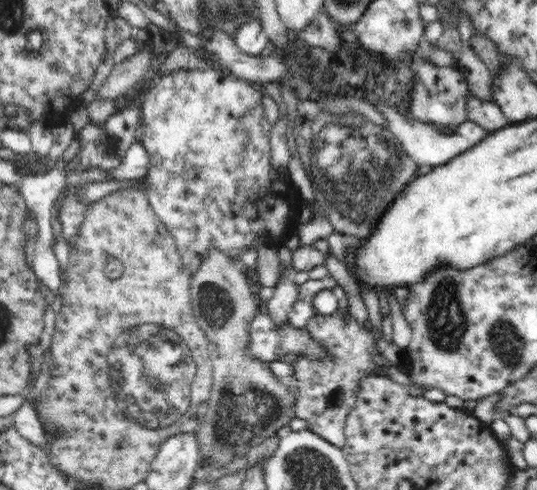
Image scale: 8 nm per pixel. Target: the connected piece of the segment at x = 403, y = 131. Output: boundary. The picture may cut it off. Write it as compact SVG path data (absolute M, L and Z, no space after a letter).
M379 101L373 102L372 105L385 117L388 123L388 129L391 130L395 138L401 142L408 157L413 159L419 166L425 164L433 166L443 165L451 161L456 155L467 151L467 149L471 149L471 147L480 143L479 141L483 141L489 134L483 127L471 120L465 121L465 123L461 123L459 127L449 129L449 131L443 133L435 129L432 124L423 123L418 119L409 117L407 114L401 114L395 106L391 107L391 105Z

